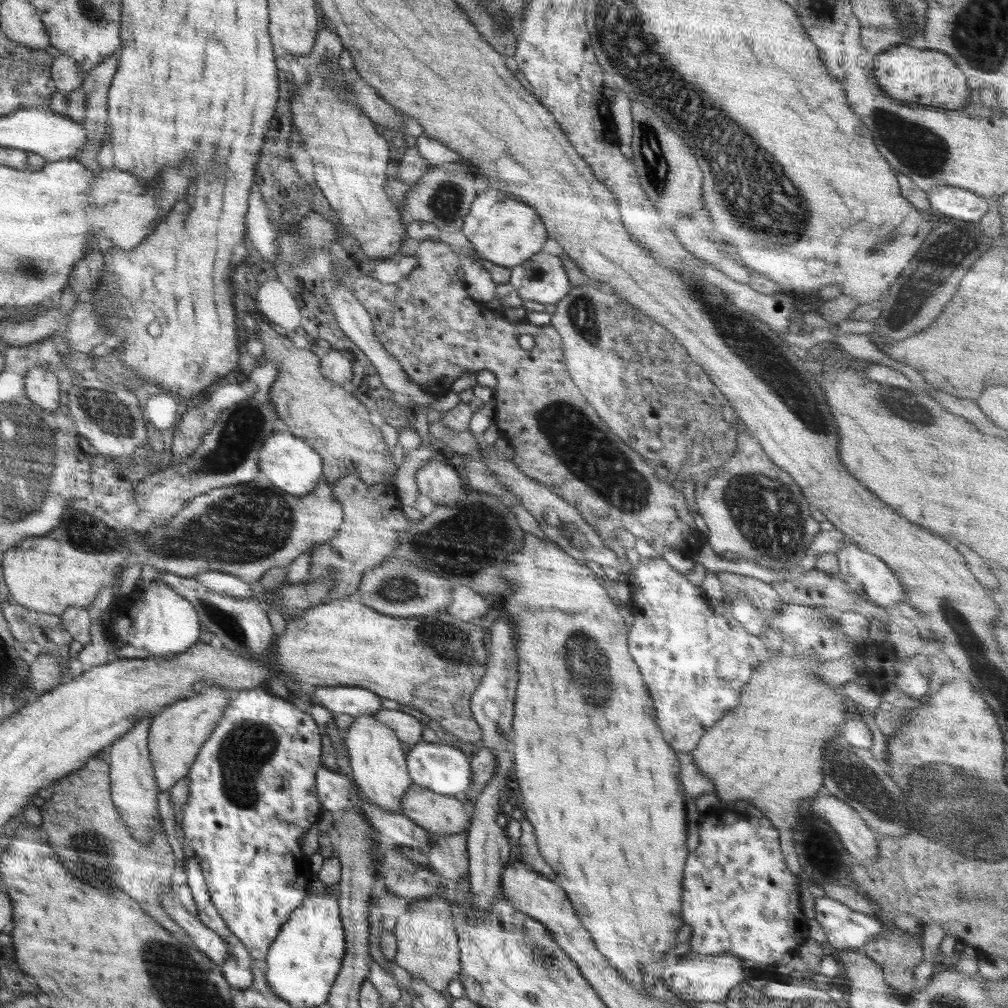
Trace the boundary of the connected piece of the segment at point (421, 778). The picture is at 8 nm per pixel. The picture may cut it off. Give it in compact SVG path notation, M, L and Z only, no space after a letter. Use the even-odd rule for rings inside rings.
M418 741L406 754L406 768L413 784L430 789L441 795L463 798L472 786L472 763L461 749L451 743Z

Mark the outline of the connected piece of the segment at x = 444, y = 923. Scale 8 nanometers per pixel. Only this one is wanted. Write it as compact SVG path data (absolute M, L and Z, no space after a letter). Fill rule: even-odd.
M440 895L408 903L406 912L397 918L394 933L397 940L394 962L412 975L424 979L430 987L446 993L448 983L459 974L461 967L459 938L450 903Z

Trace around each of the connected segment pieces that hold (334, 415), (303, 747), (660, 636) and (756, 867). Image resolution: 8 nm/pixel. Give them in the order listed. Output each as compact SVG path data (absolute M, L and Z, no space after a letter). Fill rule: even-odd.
M252 314L259 328L257 337L263 345L262 356L258 357L258 365L266 363L266 361L276 361L280 363L277 380L272 384L268 392L268 397L272 399L272 403L276 404L276 413L281 421L290 429L290 433L294 436L303 438L310 447L319 452L322 463L322 482L333 484L337 479L350 473L358 474L358 477L366 483L366 485L387 485L390 478L396 477L396 464L392 459L392 453L388 449L388 443L382 437L382 431L376 427L369 419L369 410L362 404L362 401L356 399L352 393L346 390L345 386L335 384L327 380L320 371L320 353L317 350L297 348L291 339L287 336L276 333L276 331L268 325L264 317Z
M260 686L253 689L242 689L234 693L228 708L222 719L217 723L215 730L206 739L206 742L200 747L196 760L192 763L186 778L188 783L188 798L183 806L183 831L185 836L183 842L188 844L198 861L199 866L204 872L204 878L210 892L210 898L220 914L220 918L224 920L228 930L244 944L246 952L251 956L252 960L265 960L268 954L269 945L274 942L282 925L290 918L292 911L302 904L307 895L307 887L310 886L310 876L308 865L308 856L302 852L301 846L298 845L298 838L304 836L312 824L316 824L322 813L323 806L316 791L316 772L322 766L320 754L322 754L325 740L320 736L319 725L315 723L313 718L307 713L295 708L295 705L286 702L279 696L274 696L265 691Z
M661 557L642 559L624 579L633 589L629 607L634 616L634 626L630 627L627 638L630 656L650 690L656 708L656 722L664 740L676 752L690 753L698 746L702 735L738 705L742 687L754 669L769 659L768 647L760 642L764 638L746 632L729 613L719 616L714 610L715 603L705 597L700 585L686 581L684 573L672 568Z
M725 814L723 822L714 824L712 832L708 830L706 834L706 822L699 825L698 846L691 852L684 866L684 878L682 878L682 921L692 927L692 936L690 938L691 949L687 954L698 953L698 955L722 955L722 953L732 952L734 956L740 957L744 961L744 975L746 979L754 978L760 981L763 979L776 978L776 966L778 961L786 956L796 955L798 948L808 938L808 919L803 913L800 904L801 887L796 876L786 865L785 855L780 848L780 833L778 829L770 822L768 817L762 818L749 817L748 820L740 820Z

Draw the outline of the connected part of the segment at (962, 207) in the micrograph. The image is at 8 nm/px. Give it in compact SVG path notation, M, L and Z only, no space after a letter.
M940 186L926 194L932 208L946 217L960 220L980 220L991 204L975 192L954 186Z

